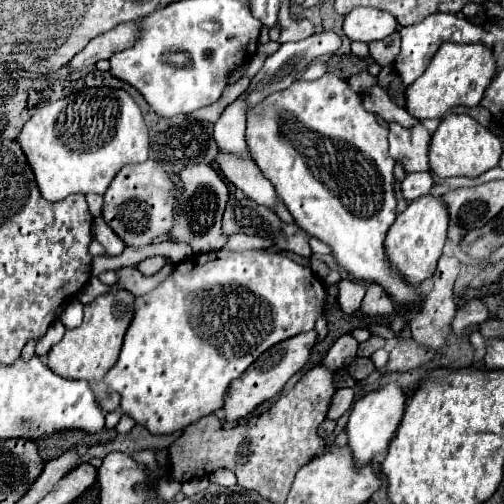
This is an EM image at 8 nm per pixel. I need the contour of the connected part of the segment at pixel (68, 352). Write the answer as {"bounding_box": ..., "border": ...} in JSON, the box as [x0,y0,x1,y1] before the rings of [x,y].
{"bounding_box":[49,291,133,413],"border":[[[111,291],[103,297],[97,297],[93,303],[85,305],[83,323],[75,329],[67,329],[63,339],[49,349],[49,369],[65,379],[81,379],[87,381],[97,397],[97,405],[101,405],[103,413],[115,411],[119,407],[119,395],[113,393],[103,381],[105,373],[117,363],[119,349],[123,345],[123,335],[133,317],[133,295],[127,291]]]}

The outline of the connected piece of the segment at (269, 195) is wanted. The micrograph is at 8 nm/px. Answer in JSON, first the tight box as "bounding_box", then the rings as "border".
{"bounding_box":[217,149,277,209],"border":[[[219,149],[217,163],[227,181],[231,181],[237,189],[241,189],[249,199],[269,209],[275,209],[277,201],[275,187],[259,173],[259,167],[251,157],[229,157],[229,153],[221,153]]]}

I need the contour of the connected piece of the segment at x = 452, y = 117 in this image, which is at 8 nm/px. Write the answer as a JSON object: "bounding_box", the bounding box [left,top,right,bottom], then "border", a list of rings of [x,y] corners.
{"bounding_box":[429,113,503,177],"border":[[[449,113],[441,119],[437,131],[431,137],[431,147],[429,147],[431,173],[435,173],[437,177],[479,177],[485,171],[499,165],[501,153],[503,145],[499,137],[495,137],[489,129],[479,125],[469,115]]]}

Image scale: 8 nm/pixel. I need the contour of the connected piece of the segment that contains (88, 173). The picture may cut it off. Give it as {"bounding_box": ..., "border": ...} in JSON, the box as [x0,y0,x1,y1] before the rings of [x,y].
{"bounding_box":[17,87,149,201],"border":[[[91,87],[37,109],[17,143],[29,159],[43,199],[61,201],[73,193],[103,195],[123,165],[147,159],[149,131],[139,105],[127,91]]]}

